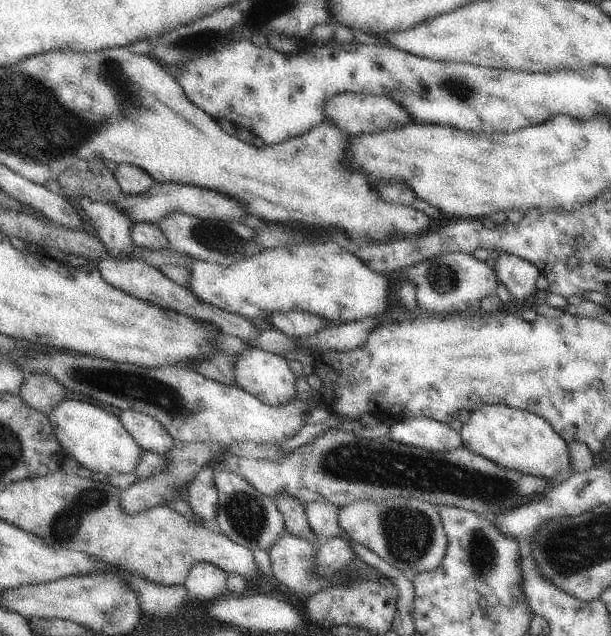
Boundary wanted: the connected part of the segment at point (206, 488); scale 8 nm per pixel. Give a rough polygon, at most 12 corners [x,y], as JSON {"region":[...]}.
{"region":[[203,466],[187,490],[190,509],[214,524],[219,510],[214,469]]}

